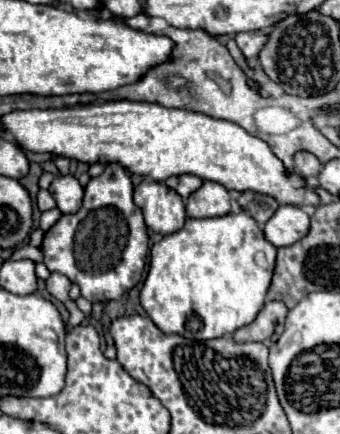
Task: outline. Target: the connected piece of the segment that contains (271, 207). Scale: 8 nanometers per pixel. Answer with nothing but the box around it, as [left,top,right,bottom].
[238,192,280,226]

